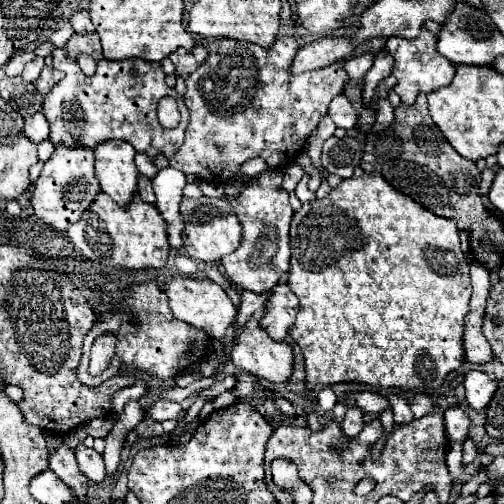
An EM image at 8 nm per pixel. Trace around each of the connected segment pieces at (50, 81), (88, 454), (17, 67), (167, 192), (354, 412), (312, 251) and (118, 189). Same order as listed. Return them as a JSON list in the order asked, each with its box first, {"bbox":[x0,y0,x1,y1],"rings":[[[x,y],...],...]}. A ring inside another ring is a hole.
[{"bbox":[34,66,64,96],"rings":[[[44,66],[44,68],[42,68],[42,74],[38,76],[38,80],[34,80],[34,86],[36,86],[36,90],[38,90],[42,96],[46,96],[46,94],[52,90],[52,86],[54,86],[56,82],[60,82],[62,78],[64,78],[62,72]]]},{"bbox":[76,444,106,482],"rings":[[[80,444],[80,448],[76,448],[76,460],[82,474],[86,474],[92,482],[102,482],[106,478],[104,458],[94,448],[86,448],[84,444]]]},{"bbox":[6,52,34,76],"rings":[[[22,52],[16,54],[8,64],[6,64],[6,76],[20,76],[24,70],[24,64],[34,60],[34,52]]]},{"bbox":[152,166,186,250],"rings":[[[168,166],[156,174],[152,184],[154,184],[156,200],[158,200],[156,208],[166,220],[168,244],[170,248],[178,250],[182,248],[182,230],[184,230],[184,220],[180,216],[180,202],[184,198],[182,188],[186,186],[186,176],[184,172]]]},{"bbox":[342,406,364,438],"rings":[[[352,406],[346,416],[344,416],[344,422],[342,422],[342,430],[348,438],[356,438],[360,434],[360,430],[364,428],[364,416],[360,412],[358,406]]]},{"bbox":[290,166,472,390],"rings":[[[360,166],[354,170],[352,178],[342,180],[338,188],[334,188],[326,198],[314,200],[308,204],[302,204],[300,212],[292,218],[290,228],[290,246],[292,246],[292,260],[290,260],[290,290],[300,300],[300,310],[296,316],[294,326],[290,328],[292,340],[302,348],[302,354],[306,358],[306,386],[308,390],[314,390],[316,384],[338,384],[338,382],[362,382],[370,386],[390,386],[400,390],[438,390],[444,384],[444,378],[458,370],[464,362],[464,318],[468,316],[468,300],[472,296],[470,286],[470,274],[468,274],[468,260],[464,252],[460,250],[458,240],[458,228],[456,222],[450,218],[440,218],[420,204],[416,204],[412,198],[400,194],[394,190],[386,180],[382,180],[380,174],[366,174]]]},{"bbox":[96,140,138,208],"rings":[[[108,140],[96,148],[96,176],[102,192],[118,206],[126,208],[138,194],[138,170],[134,164],[136,150],[124,140]]]}]

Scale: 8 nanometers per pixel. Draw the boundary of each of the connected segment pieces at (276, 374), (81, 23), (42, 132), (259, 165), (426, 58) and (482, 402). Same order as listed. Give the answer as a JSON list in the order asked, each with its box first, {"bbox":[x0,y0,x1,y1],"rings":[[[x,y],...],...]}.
[{"bbox":[230,290,294,382],"rings":[[[244,290],[242,292],[242,302],[238,308],[238,318],[236,318],[236,344],[230,352],[230,358],[234,362],[236,368],[246,370],[254,376],[260,376],[264,380],[270,382],[288,382],[292,376],[292,368],[294,368],[294,354],[292,348],[286,342],[274,342],[268,334],[264,334],[264,330],[258,326],[262,312],[264,312],[264,304],[266,304],[268,292],[266,294],[254,294]]]},{"bbox":[70,10,94,34],"rings":[[[80,10],[80,12],[72,14],[70,24],[72,24],[72,28],[74,28],[76,34],[92,34],[92,32],[94,32],[94,26],[92,26],[92,22],[90,22],[88,10]]]},{"bbox":[24,112,48,144],"rings":[[[36,112],[36,116],[28,116],[24,120],[24,136],[28,136],[28,140],[34,144],[40,144],[48,138],[48,122],[44,120],[42,112]]]},{"bbox":[240,157,268,177],"rings":[[[259,157],[244,162],[240,168],[242,176],[255,177],[262,171],[268,170],[266,162]]]},{"bbox":[386,28,456,104],"rings":[[[422,28],[420,36],[414,40],[388,38],[386,48],[394,56],[394,72],[392,74],[398,78],[394,92],[400,96],[402,104],[412,104],[420,92],[428,94],[432,90],[448,86],[456,74],[456,66],[450,64],[448,60],[444,60],[444,56],[440,56],[440,52],[436,52],[436,34],[432,34],[428,28]]]},{"bbox":[464,370,496,412],"rings":[[[472,370],[466,374],[464,378],[464,388],[466,388],[466,402],[472,410],[480,412],[484,410],[494,392],[496,392],[496,380],[490,380],[484,372],[478,372],[478,370]]]}]

